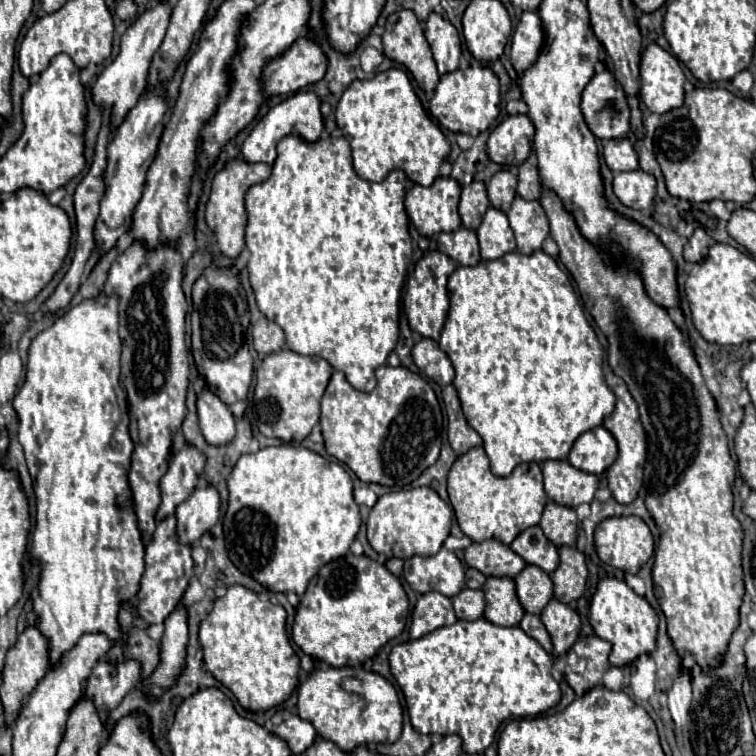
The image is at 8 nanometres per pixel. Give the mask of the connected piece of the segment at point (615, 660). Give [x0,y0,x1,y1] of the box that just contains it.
[589,578,659,668]

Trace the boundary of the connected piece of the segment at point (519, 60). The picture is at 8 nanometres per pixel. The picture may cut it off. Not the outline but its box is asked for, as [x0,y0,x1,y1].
[511,12,543,74]

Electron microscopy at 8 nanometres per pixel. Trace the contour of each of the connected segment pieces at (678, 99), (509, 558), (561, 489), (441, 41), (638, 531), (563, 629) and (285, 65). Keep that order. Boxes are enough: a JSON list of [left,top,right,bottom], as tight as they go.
[[641,44,685,114],[465,540,525,578],[541,460,597,508],[425,14,461,74],[595,516,653,574],[541,598,581,658],[261,38,327,96]]

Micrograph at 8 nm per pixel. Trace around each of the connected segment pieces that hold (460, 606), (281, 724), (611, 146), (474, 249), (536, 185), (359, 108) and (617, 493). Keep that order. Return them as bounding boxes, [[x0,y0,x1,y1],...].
[[451,588,485,620],[271,710,315,754],[603,138,639,174],[437,228,479,266],[517,162,541,200],[335,68,449,186],[603,372,647,504]]

